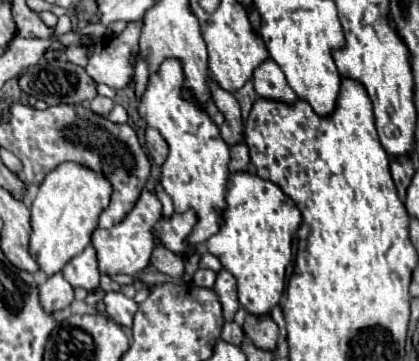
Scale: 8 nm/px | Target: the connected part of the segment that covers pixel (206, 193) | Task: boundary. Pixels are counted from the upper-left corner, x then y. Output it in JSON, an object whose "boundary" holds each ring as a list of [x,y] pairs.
{"boundary":[[[165,58],[165,62],[161,62],[159,70],[149,74],[149,82],[147,82],[145,92],[139,98],[137,110],[139,110],[139,116],[151,128],[159,130],[161,136],[169,144],[167,160],[161,166],[161,186],[173,198],[177,212],[185,212],[189,208],[197,210],[199,222],[195,224],[195,228],[189,236],[189,242],[191,244],[203,244],[221,226],[221,212],[225,210],[225,186],[227,186],[227,180],[229,180],[229,168],[227,168],[229,166],[229,146],[221,138],[219,128],[213,124],[209,112],[203,106],[199,106],[193,98],[183,98],[183,90],[185,90],[185,74],[181,70],[181,62],[177,58]]]}

